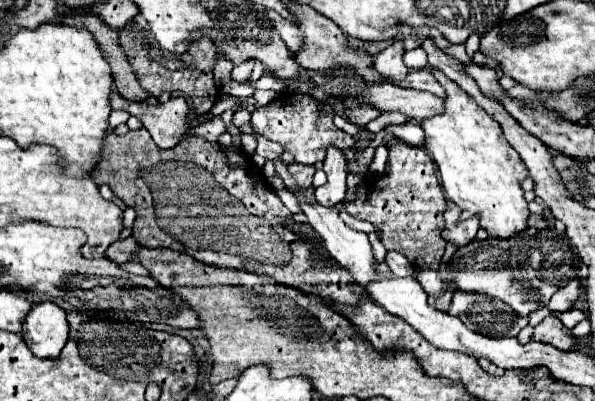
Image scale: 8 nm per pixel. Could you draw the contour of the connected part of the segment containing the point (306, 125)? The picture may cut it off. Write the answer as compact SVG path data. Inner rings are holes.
M285 92L285 94L279 94L271 104L263 106L263 108L257 108L253 114L251 114L251 126L257 134L265 136L267 140L273 140L273 142L279 142L287 152L291 152L295 156L295 162L299 164L315 164L319 160L325 160L325 152L327 152L327 146L335 146L339 148L347 162L353 162L357 160L357 140L349 134L345 134L343 130L339 130L335 124L333 124L333 116L335 116L335 110L331 104L321 104L317 102L313 96L309 94L297 94L297 92Z

